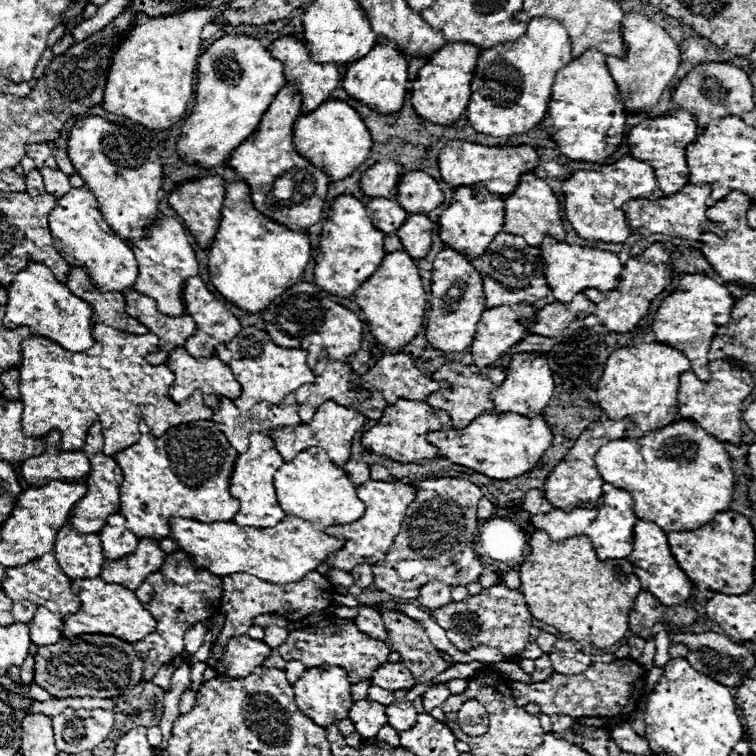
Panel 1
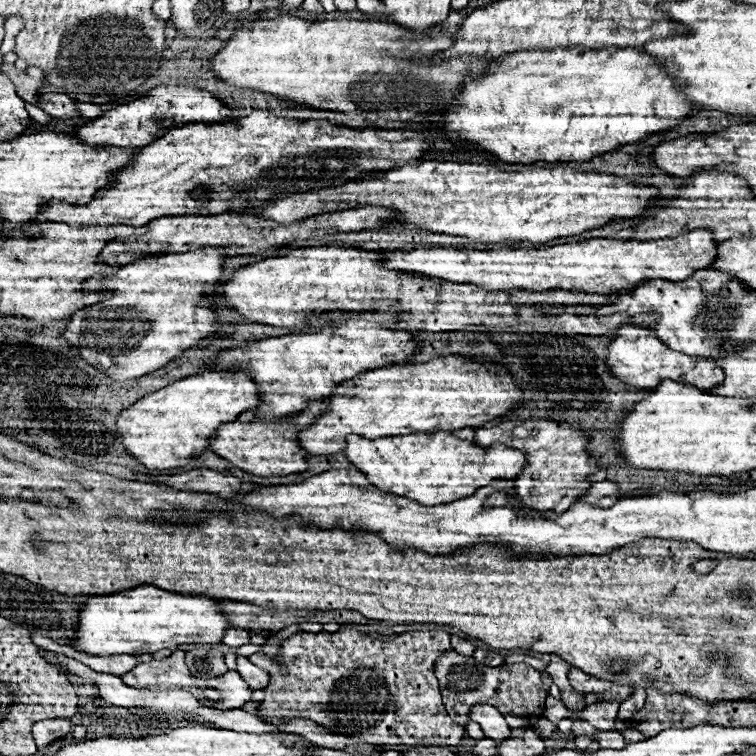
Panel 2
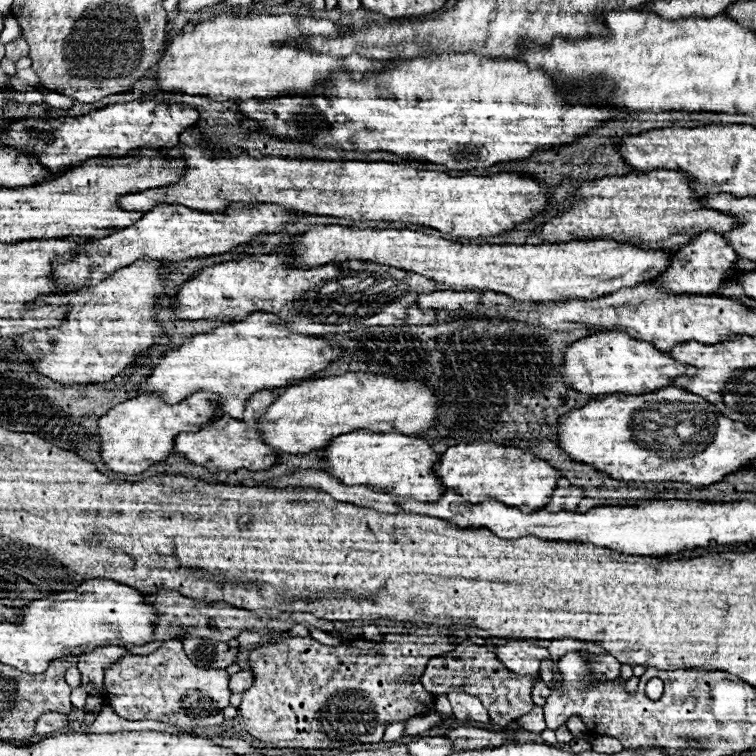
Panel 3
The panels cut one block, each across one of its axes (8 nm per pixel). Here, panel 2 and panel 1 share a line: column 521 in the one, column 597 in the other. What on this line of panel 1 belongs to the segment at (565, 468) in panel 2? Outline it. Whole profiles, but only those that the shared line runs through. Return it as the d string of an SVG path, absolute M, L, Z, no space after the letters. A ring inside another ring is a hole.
M596 420L592 422L582 434L580 438L574 442L574 446L568 450L568 454L564 456L564 460L550 472L550 476L544 482L544 498L560 510L570 510L570 508L594 508L598 504L598 498L602 496L602 478L596 470L594 464L594 454L598 452L600 446L604 446L610 440L618 440L624 438L626 426L630 422L624 420Z

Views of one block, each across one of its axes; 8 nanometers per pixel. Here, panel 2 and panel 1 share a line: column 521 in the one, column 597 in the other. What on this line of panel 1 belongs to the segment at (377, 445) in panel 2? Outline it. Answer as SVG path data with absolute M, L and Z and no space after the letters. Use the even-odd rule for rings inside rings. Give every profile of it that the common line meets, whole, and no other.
M676 420L660 430L644 434L642 438L612 440L596 452L594 464L596 470L600 472L600 478L606 484L624 488L632 494L632 498L636 500L636 516L660 524L664 532L694 530L710 522L718 512L728 510L734 492L734 472L732 472L730 456L726 454L722 442L708 436L700 426L690 424L686 420Z

